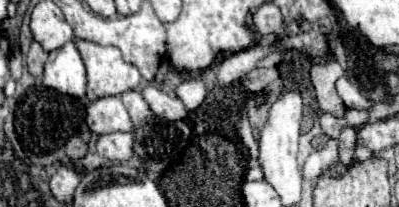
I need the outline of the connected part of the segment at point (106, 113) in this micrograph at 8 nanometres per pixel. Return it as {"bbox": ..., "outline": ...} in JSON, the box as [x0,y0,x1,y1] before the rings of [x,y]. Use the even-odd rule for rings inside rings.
{"bbox":[85,97,133,135],"outline":[[[101,97],[87,105],[87,117],[85,117],[89,129],[97,135],[103,133],[115,133],[115,131],[131,131],[133,123],[125,109],[125,105],[119,101],[119,97]]]}

